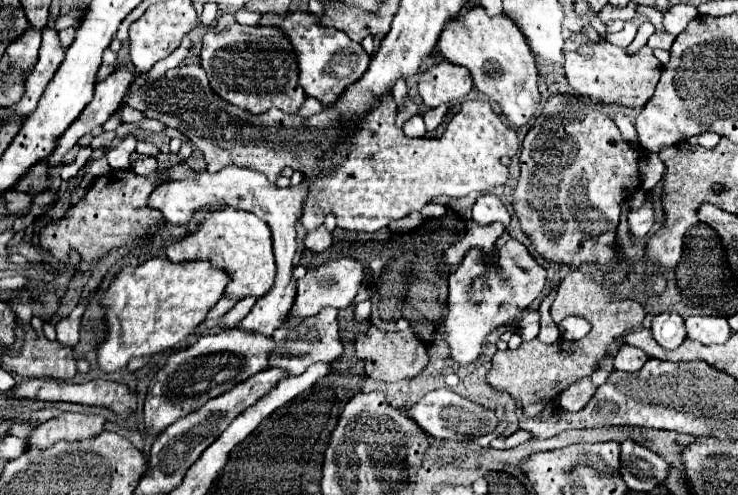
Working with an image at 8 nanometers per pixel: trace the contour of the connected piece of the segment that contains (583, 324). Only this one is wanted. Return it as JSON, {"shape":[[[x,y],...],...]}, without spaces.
{"shape":[[[565,317],[557,327],[561,333],[561,339],[567,339],[567,341],[583,339],[591,331],[591,323],[583,317]]]}

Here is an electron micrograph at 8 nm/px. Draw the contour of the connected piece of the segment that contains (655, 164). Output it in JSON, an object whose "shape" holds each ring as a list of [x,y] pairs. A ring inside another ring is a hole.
{"shape":[[[647,153],[641,161],[641,189],[653,189],[665,173],[665,165],[657,159],[657,153]]]}

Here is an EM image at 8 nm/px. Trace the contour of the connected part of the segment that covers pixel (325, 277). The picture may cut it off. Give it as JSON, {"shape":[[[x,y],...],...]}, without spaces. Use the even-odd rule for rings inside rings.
{"shape":[[[339,259],[339,261],[329,261],[321,267],[309,269],[307,275],[303,279],[297,281],[297,295],[293,301],[293,307],[289,311],[289,317],[309,317],[309,315],[317,315],[321,309],[325,307],[335,307],[335,309],[343,309],[349,307],[353,297],[357,295],[357,289],[363,281],[363,265],[355,259]]]}

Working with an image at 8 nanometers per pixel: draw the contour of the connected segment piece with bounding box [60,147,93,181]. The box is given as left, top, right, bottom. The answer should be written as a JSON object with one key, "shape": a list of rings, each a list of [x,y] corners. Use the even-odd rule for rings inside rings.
{"shape":[[[81,147],[81,149],[79,149],[79,155],[77,155],[73,163],[61,165],[60,175],[63,181],[77,176],[77,173],[79,173],[79,169],[83,169],[83,165],[85,165],[85,163],[89,161],[91,153],[93,153],[93,151],[91,151],[91,147]],[[69,171],[71,171],[71,173],[69,173]]]}

